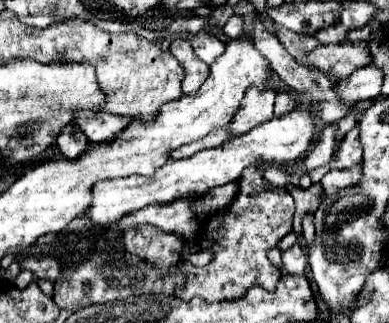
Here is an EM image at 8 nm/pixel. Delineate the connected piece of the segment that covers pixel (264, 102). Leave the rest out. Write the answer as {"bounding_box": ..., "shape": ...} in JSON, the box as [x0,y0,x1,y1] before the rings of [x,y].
{"bounding_box":[227,90,273,138],"shape":[[[247,90],[241,110],[233,116],[233,120],[227,124],[227,130],[231,132],[231,138],[237,138],[251,128],[267,122],[273,118],[273,90]]]}

